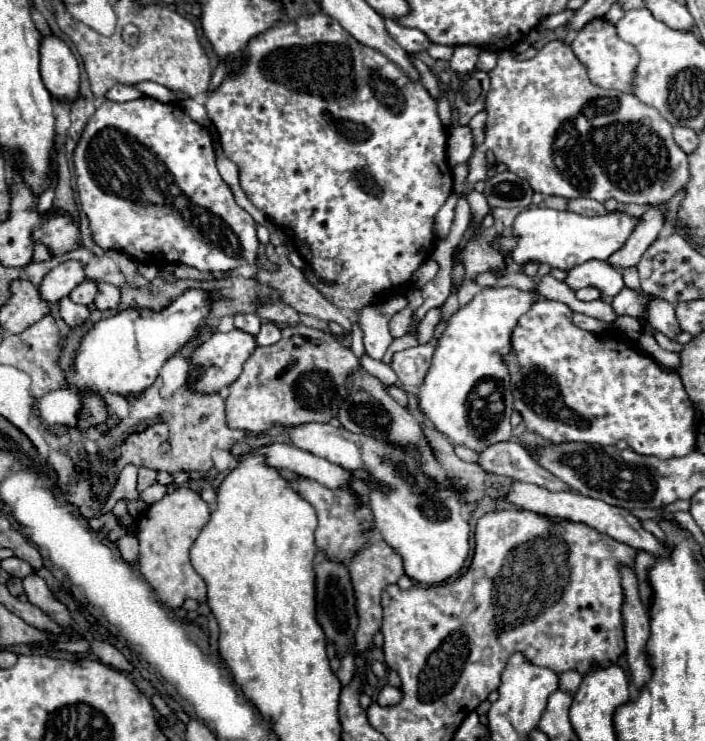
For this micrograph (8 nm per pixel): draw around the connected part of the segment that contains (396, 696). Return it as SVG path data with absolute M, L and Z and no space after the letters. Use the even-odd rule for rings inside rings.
M387 684L387 686L383 686L383 690L379 692L377 704L379 704L379 706L395 706L399 700L401 700L401 690Z

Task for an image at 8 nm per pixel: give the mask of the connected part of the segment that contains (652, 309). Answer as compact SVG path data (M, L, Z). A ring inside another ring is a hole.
M649 296L647 300L647 318L651 320L653 330L663 332L665 336L673 338L679 334L679 324L675 320L675 308L663 298Z

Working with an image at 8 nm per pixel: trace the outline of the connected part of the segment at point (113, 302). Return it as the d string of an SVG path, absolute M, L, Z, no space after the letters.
M97 282L97 296L93 300L93 304L97 306L97 310L109 310L109 308L117 308L121 298L121 292L117 286L107 284L107 282Z

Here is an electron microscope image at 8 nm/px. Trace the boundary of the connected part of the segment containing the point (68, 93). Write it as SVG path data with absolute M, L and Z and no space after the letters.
M49 34L41 36L41 76L47 90L59 100L71 102L79 94L79 68L69 46Z

